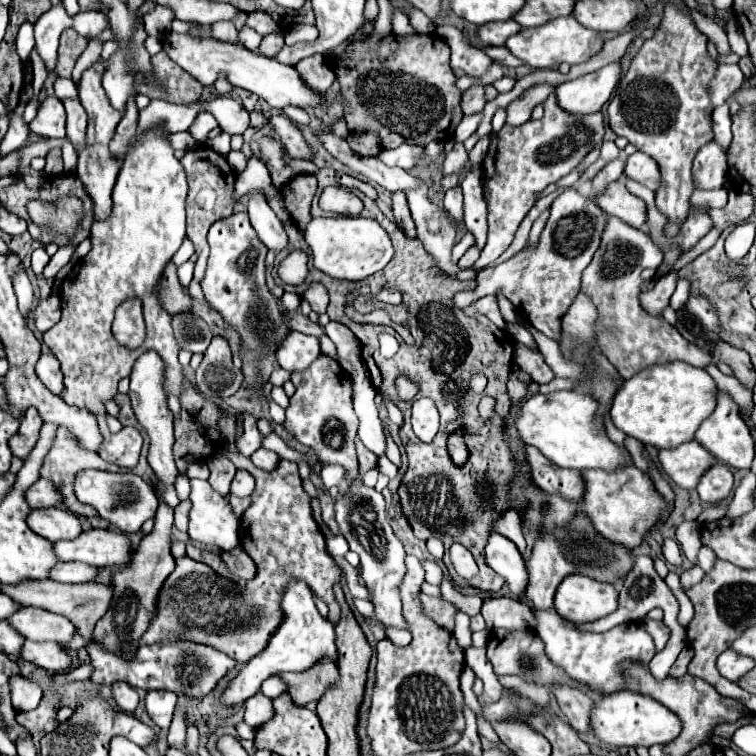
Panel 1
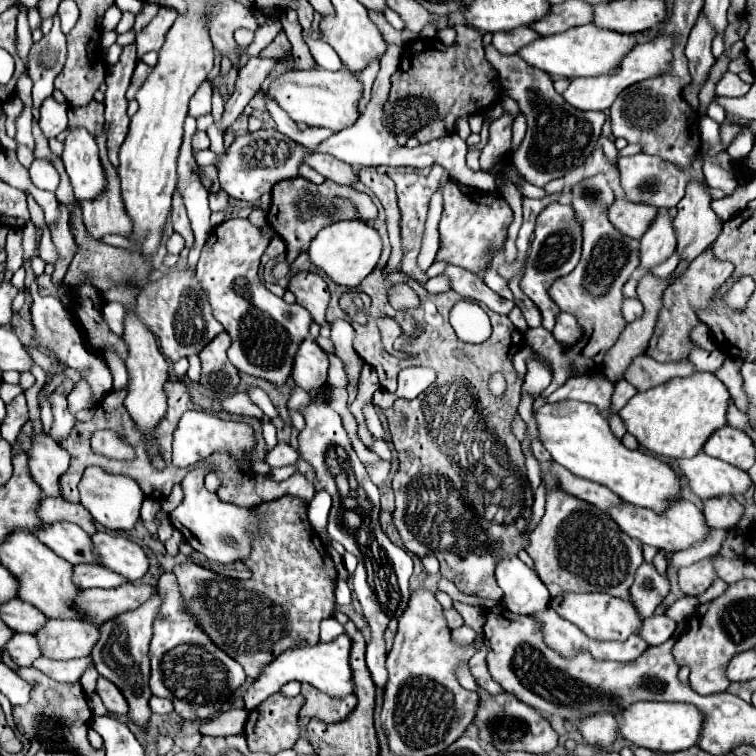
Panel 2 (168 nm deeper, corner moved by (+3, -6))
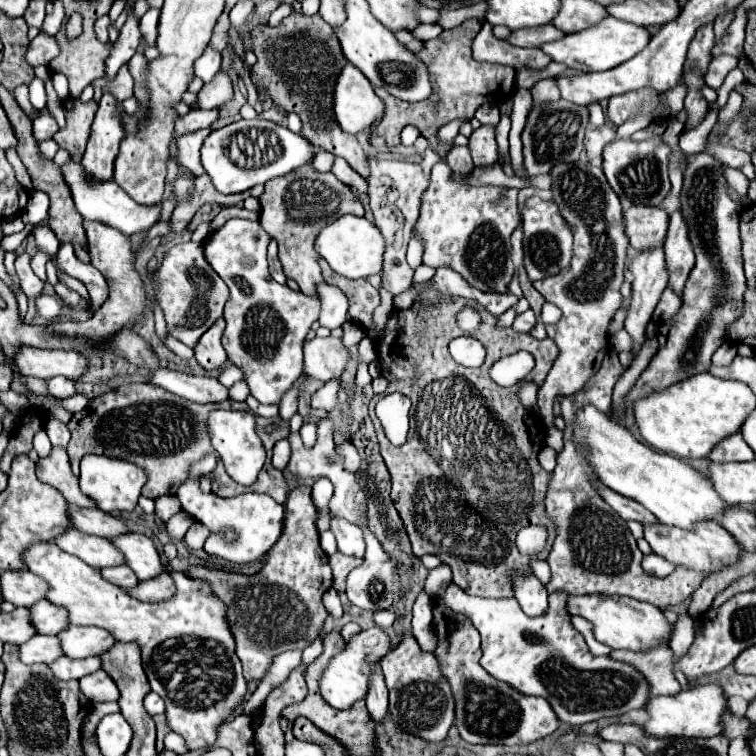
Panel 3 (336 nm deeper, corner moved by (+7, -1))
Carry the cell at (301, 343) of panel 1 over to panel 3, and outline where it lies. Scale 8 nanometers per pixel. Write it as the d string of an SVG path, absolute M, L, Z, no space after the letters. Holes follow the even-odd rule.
M313 337L303 345L305 365L303 371L309 379L329 381L333 377L341 377L347 361L349 351L343 347L341 339L335 337Z

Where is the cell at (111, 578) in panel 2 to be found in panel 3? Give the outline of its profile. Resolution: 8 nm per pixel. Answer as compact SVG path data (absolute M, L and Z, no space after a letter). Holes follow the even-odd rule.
M117 565L117 567L105 567L99 571L103 579L107 579L109 583L117 585L117 587L123 587L123 589L129 589L133 585L137 585L137 577L135 573L127 567L127 565Z

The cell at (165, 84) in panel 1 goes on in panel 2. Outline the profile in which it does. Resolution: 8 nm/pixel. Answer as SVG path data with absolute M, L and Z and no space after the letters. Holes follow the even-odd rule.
M139 62L139 64L137 64L137 68L135 68L135 72L133 72L133 78L131 78L131 86L129 86L129 90L127 90L127 100L133 100L133 98L135 98L137 90L139 90L141 84L145 82L149 70L151 70L151 68L149 68L145 62Z

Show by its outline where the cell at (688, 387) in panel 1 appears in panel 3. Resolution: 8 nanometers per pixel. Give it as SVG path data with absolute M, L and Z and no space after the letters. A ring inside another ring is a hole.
M697 373L633 401L631 409L641 437L653 449L677 457L703 459L719 439L741 429L743 419L755 409L755 395L745 383Z

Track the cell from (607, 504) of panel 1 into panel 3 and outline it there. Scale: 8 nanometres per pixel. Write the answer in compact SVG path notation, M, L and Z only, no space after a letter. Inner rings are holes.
M713 519L701 521L695 525L695 529L689 529L689 531L671 527L671 525L663 525L663 523L651 523L651 525L643 525L643 533L655 553L659 553L661 557L665 557L667 561L671 561L675 565L683 565L693 571L715 573L715 571L723 569L725 565L735 563L741 553L735 539Z

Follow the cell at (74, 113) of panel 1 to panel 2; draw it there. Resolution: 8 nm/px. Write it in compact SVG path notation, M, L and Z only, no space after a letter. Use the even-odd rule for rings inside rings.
M69 128L63 164L77 202L101 196L107 184L107 174L99 160L99 148L89 132L83 128Z

